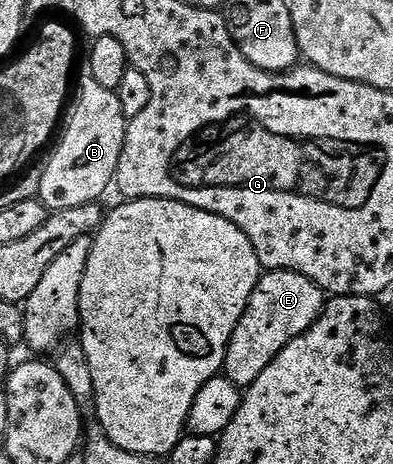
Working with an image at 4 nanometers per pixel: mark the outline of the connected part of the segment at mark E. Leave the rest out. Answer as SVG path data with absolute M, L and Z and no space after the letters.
M280 269L264 272L245 307L245 315L241 315L241 323L237 323L237 327L233 331L233 339L229 343L223 360L222 372L235 385L240 387L252 385L257 379L257 375L261 375L261 371L265 371L265 367L269 367L269 363L273 363L273 359L277 359L277 355L290 341L297 339L305 331L309 331L309 327L313 327L313 323L323 314L324 304L323 290L318 289L305 275Z

